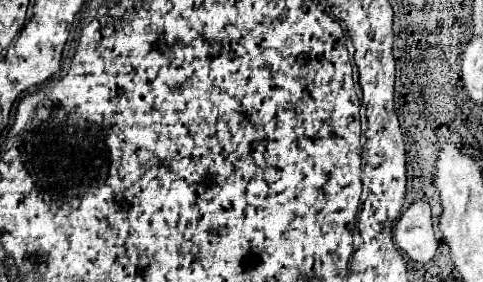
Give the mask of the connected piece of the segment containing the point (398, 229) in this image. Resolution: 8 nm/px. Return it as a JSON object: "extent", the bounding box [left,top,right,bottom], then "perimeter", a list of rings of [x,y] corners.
{"extent":[395,200,439,262],"perimeter":[[[423,200],[413,202],[395,224],[395,242],[399,250],[407,252],[415,262],[433,260],[439,240],[433,232],[431,206]]]}

